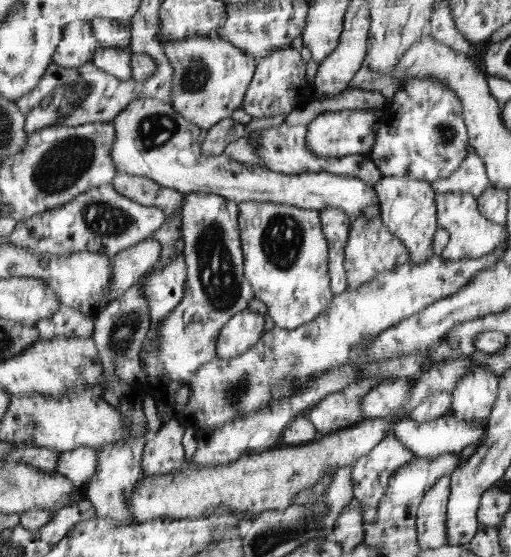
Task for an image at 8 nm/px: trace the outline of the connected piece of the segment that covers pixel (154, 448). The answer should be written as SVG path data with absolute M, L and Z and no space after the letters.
M176 418L168 420L153 438L148 438L143 452L143 476L172 474L186 463L182 436L183 425Z

